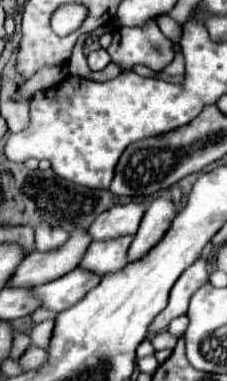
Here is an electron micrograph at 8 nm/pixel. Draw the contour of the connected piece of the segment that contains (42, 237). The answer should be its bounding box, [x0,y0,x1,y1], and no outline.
[35,227,69,251]

